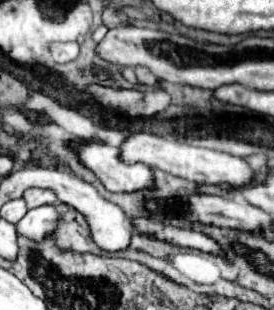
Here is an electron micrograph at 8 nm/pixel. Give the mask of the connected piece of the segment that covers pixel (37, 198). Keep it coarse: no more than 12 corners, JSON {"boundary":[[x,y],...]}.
{"boundary":[[42,188],[24,192],[28,208],[56,204],[56,194]]}

